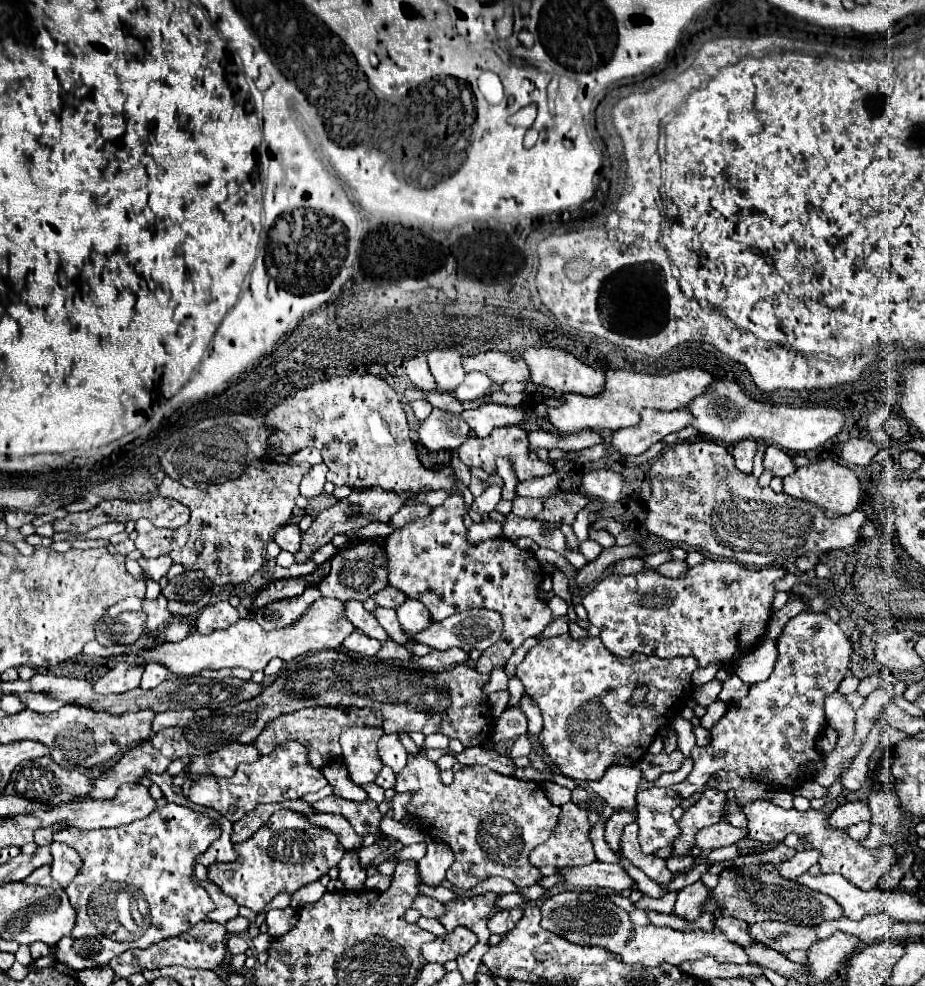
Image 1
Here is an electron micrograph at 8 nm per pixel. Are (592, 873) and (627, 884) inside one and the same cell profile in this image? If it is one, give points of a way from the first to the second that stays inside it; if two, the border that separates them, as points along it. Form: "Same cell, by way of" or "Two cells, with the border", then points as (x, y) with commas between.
Same cell, by way of (601, 879)

